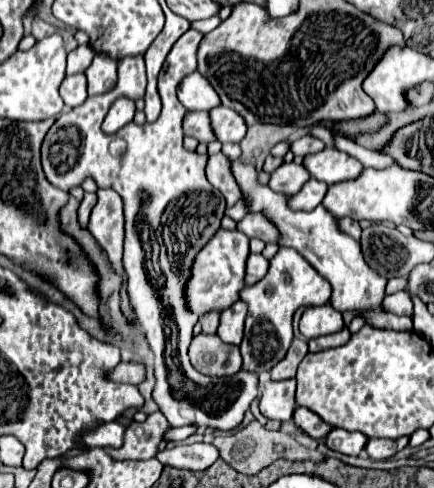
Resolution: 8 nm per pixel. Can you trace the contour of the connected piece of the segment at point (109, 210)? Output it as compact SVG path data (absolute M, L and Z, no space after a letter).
M98 189L96 206L90 214L88 230L98 244L108 252L108 258L118 274L122 270L122 242L124 242L124 214L122 198L112 189Z

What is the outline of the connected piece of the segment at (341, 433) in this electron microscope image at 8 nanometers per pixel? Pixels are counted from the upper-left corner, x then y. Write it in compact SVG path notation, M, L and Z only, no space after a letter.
M330 430L326 436L326 446L334 452L340 454L348 454L348 456L358 456L364 450L364 444L368 442L368 438L364 438L364 434L356 434L356 432L348 432L348 430Z

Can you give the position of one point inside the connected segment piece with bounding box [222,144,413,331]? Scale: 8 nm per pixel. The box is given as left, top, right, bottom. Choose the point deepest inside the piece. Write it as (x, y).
(355, 286)

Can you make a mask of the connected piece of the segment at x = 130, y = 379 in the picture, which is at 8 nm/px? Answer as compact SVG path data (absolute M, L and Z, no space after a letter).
M120 362L116 370L112 370L110 378L116 382L128 382L128 384L140 384L144 380L144 366L134 362Z

